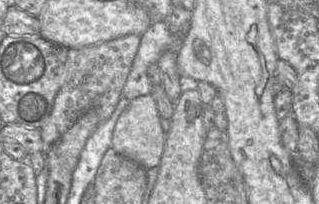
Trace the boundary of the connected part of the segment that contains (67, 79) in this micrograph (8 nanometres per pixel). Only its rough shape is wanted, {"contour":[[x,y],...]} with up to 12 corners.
{"contour":[[141,36],[68,48],[44,155],[88,110],[113,113]]}

